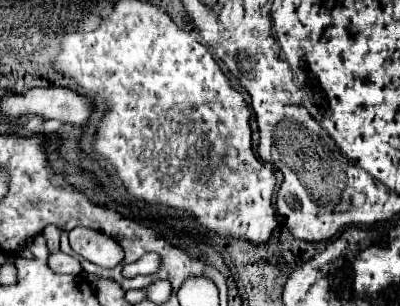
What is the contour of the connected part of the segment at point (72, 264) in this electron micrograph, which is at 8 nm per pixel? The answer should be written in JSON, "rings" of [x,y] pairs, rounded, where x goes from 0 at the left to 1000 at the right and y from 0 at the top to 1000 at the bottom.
{"rings":[[[133,827],[118,840],[118,866],[133,892],[168,892],[168,899],[198,899],[208,879],[193,853],[193,840],[163,833],[163,827]]]}

